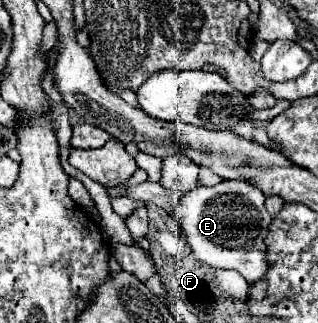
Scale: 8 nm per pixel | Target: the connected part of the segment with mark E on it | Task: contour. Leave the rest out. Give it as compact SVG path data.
M220 182L212 188L190 190L178 204L180 230L198 260L224 270L236 270L248 284L256 284L268 272L264 236L270 226L270 214L264 208L264 194L246 182Z

